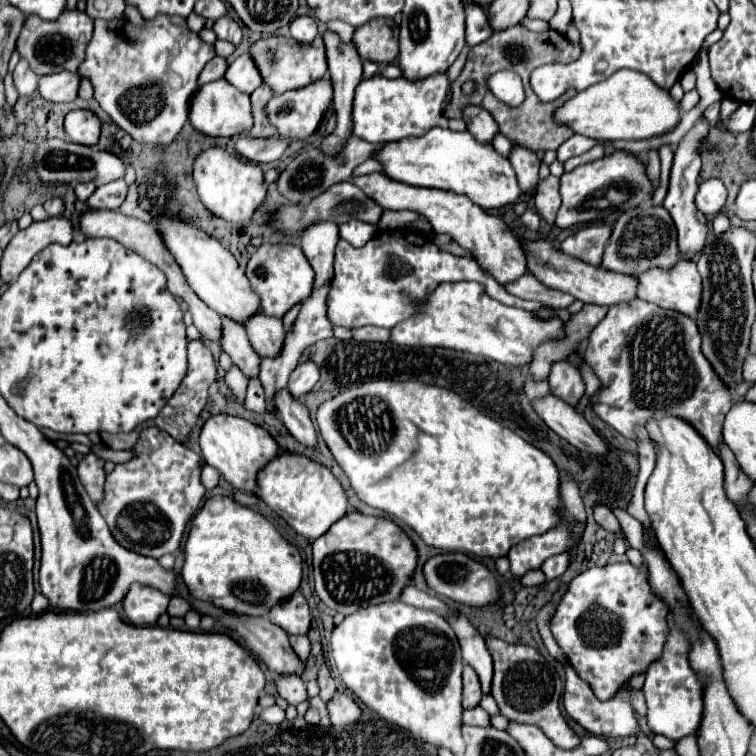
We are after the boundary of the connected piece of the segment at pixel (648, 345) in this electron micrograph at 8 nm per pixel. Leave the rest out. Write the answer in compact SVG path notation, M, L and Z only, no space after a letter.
M641 299L633 301L631 305L615 305L591 331L583 355L601 381L599 395L591 395L589 399L591 407L615 431L639 441L635 433L637 425L647 425L651 419L663 419L663 415L675 415L695 425L709 447L719 453L721 423L733 403L731 391L721 383L705 355L701 355L701 337L691 317L685 317L677 311L667 311L655 303L647 303Z

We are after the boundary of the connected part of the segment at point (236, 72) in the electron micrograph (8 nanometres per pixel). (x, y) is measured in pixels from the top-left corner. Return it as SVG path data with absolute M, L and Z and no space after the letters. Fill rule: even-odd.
M243 53L239 55L227 69L225 73L225 79L237 87L239 91L243 93L253 93L261 83L263 83L263 77L259 75L259 69L255 67L255 61L251 59L249 53Z

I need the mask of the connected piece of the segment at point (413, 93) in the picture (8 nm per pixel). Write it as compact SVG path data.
M383 75L363 79L353 99L353 137L369 143L393 143L407 137L419 137L431 127L447 128L448 120L443 119L443 101L447 95L447 87L447 75L435 75L423 81L407 81L405 77L387 79Z

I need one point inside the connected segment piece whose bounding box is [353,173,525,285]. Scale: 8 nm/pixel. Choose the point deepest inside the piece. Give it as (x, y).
(497, 251)

